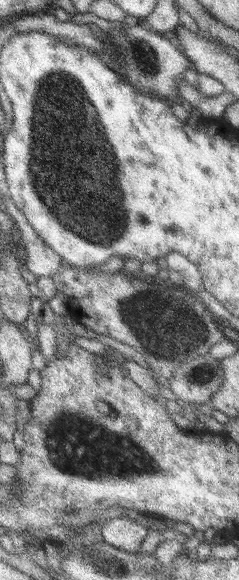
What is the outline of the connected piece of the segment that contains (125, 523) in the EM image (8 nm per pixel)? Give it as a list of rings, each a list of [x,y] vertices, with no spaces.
[[[125,516],[102,523],[102,536],[105,542],[131,554],[137,554],[140,551],[148,532],[150,530],[141,526],[138,521],[132,521]]]

